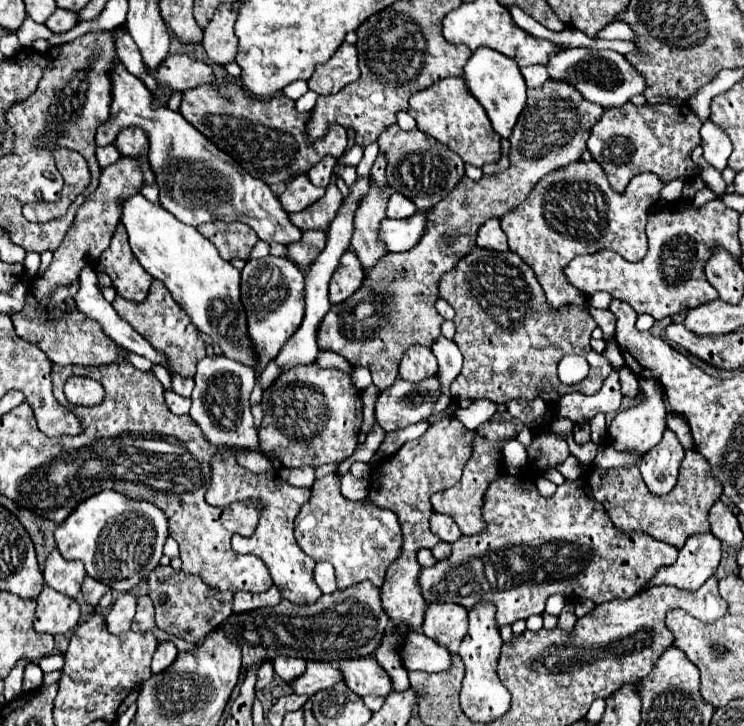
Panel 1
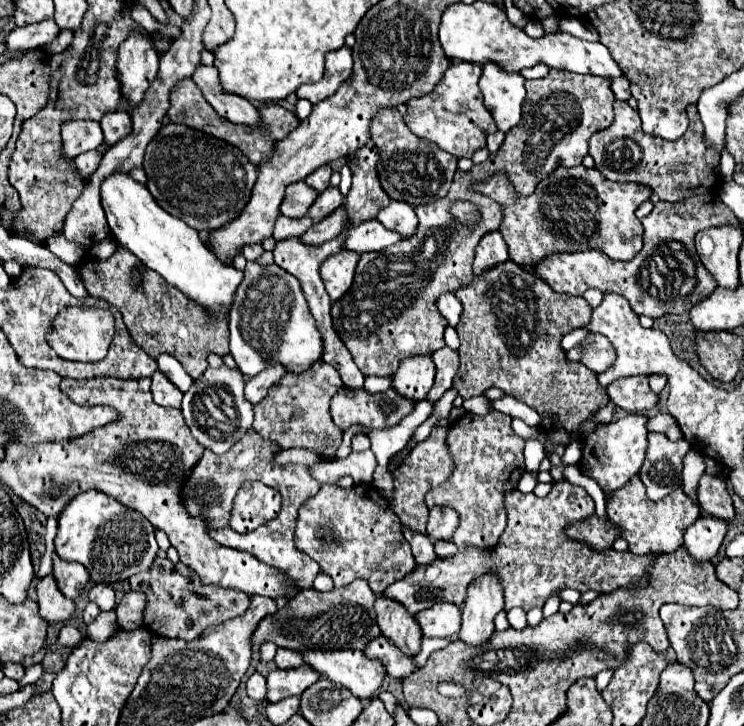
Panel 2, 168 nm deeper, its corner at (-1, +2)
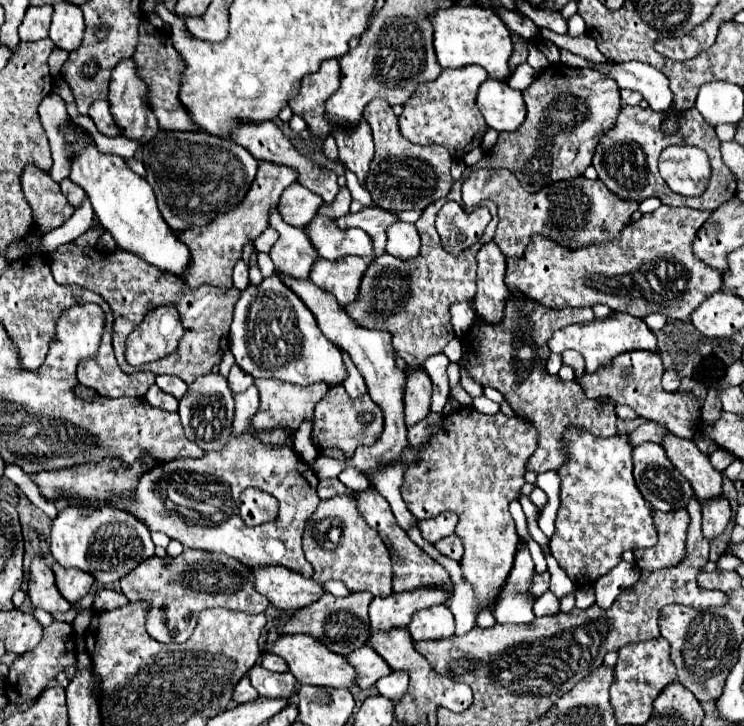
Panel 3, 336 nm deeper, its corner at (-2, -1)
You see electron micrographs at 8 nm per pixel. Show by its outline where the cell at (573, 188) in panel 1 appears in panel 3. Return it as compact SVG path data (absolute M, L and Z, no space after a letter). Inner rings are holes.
M508 169L472 171L462 185L462 201L468 209L472 209L484 199L490 199L498 205L500 221L494 233L494 243L506 257L522 255L532 233L552 237L552 241L568 249L612 241L616 235L620 235L622 227L630 223L630 215L638 209L638 201L624 201L608 191L608 187L598 179L590 181L586 177L552 183L538 193L528 193Z

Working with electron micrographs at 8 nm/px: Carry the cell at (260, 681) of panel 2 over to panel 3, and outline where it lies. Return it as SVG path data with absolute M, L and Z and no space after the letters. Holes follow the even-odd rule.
M242 677L242 679L238 681L238 685L234 687L232 701L236 701L236 703L248 703L248 701L252 701L252 699L256 699L256 697L258 697L258 693L256 693L256 689L248 683L248 677Z

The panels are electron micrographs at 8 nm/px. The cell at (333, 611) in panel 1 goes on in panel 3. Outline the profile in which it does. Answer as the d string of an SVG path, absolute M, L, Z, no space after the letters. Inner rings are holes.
M326 593L316 603L302 607L294 613L294 617L288 619L288 623L282 627L282 633L304 633L320 639L330 651L338 655L348 655L348 651L354 651L362 645L366 645L370 631L368 631L368 605L372 601L372 595L368 593L352 593L348 597L334 597Z

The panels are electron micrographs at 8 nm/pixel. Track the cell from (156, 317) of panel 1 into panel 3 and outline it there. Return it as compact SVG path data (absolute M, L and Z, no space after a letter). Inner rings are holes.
M64 243L52 253L48 253L48 263L52 269L52 275L56 283L60 285L78 285L88 291L98 293L112 309L114 313L114 333L112 333L112 345L114 355L118 359L118 365L124 373L134 373L136 367L128 365L124 359L124 343L126 337L132 333L136 325L142 323L144 315L158 305L176 303L184 327L184 335L180 339L178 349L172 355L166 355L164 359L158 359L156 363L148 363L142 367L142 371L152 371L154 375L176 375L184 383L192 383L200 375L208 375L214 365L220 363L222 355L228 351L228 327L232 323L232 311L236 305L236 299L240 299L240 291L232 287L230 291L220 291L212 285L202 285L198 289L188 289L186 283L182 283L176 275L170 271L160 271L152 267L150 263L144 263L138 255L120 255L124 251L114 253L102 253L96 247L78 247L74 243Z

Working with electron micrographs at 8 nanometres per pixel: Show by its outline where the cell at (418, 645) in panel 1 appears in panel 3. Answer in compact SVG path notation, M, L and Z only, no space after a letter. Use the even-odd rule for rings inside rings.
M364 645L364 647L348 653L346 661L356 671L356 685L358 685L358 689L368 689L380 677L392 673L390 667L384 663L384 659L380 659L380 655L376 655L376 651L372 651L370 645Z

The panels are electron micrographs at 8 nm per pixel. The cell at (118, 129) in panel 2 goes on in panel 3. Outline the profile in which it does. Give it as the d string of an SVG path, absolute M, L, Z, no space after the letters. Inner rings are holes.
M104 99L94 101L94 105L88 109L88 115L102 135L106 135L106 137L116 137L118 135L116 123L110 115L110 103L108 101L104 101Z

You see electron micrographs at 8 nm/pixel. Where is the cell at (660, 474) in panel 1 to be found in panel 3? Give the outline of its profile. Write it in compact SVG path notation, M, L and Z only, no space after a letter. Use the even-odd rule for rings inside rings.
M642 443L632 449L632 461L634 461L634 479L636 487L642 491L642 497L658 511L676 511L676 509L686 509L688 501L692 499L694 491L674 467L668 463L668 457L664 455L664 449L656 443Z

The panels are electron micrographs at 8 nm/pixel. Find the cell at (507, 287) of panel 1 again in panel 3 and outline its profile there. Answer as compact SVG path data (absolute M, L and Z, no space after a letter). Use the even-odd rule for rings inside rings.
M514 293L506 303L504 319L500 321L500 325L488 325L476 319L474 327L470 329L466 351L468 355L472 351L474 357L468 359L468 373L480 385L498 389L506 397L512 411L518 417L534 423L534 427L540 431L538 449L526 463L528 471L554 471L556 467L560 467L560 463L564 463L564 459L560 459L560 435L564 433L564 427L574 425L590 431L596 437L616 435L614 405L592 401L584 395L584 391L580 391L580 385L576 381L562 381L558 375L548 375L544 371L546 359L550 355L548 339L552 337L552 333L570 323L592 319L594 311L590 307L546 309L538 303L532 303L530 299L524 299L524 295Z

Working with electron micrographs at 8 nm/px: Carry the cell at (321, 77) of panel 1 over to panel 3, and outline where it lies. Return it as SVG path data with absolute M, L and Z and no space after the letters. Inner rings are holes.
M328 59L320 65L316 73L310 73L302 79L300 93L290 99L290 109L294 115L300 115L306 121L308 131L314 137L326 137L332 131L332 125L326 119L326 99L340 85L340 65L338 59Z

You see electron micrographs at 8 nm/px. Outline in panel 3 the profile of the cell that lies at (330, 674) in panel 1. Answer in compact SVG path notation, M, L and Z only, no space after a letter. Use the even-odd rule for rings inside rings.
M256 665L248 671L248 679L252 687L256 687L260 697L286 697L298 693L296 679L292 679L292 673L272 673L264 671L264 667Z

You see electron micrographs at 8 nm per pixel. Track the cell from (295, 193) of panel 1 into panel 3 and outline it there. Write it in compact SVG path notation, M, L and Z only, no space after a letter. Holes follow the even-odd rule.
M292 183L278 201L278 211L280 211L282 219L288 225L294 225L300 229L310 219L316 217L320 207L322 207L322 199L316 193L302 187L300 183Z

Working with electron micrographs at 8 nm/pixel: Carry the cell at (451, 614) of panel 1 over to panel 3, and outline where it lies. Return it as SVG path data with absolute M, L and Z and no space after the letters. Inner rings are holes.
M434 605L422 611L416 611L408 623L408 633L414 641L422 639L446 639L454 635L454 615L446 605Z

